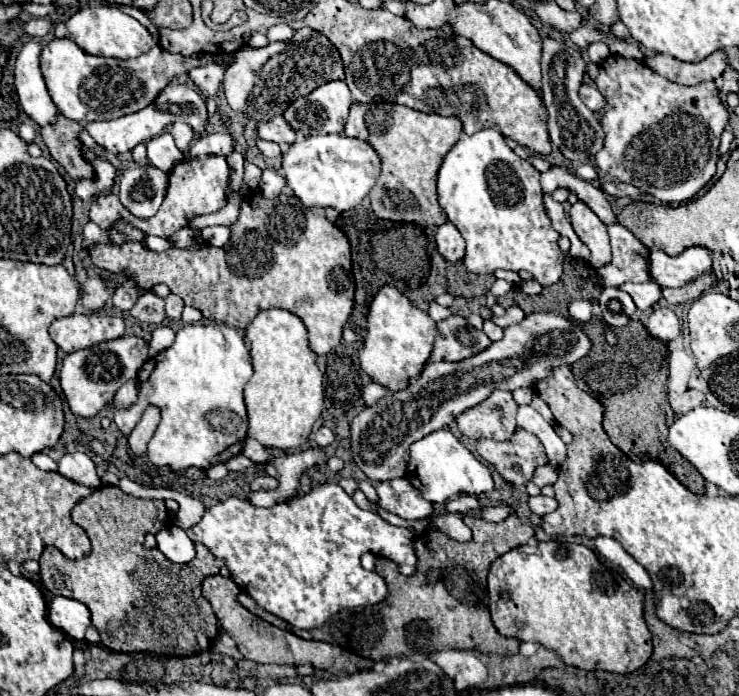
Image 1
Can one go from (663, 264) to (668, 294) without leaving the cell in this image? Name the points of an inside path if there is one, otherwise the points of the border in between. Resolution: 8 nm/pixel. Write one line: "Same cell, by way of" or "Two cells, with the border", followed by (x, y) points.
Two cells, with the border (663, 288), (684, 287), (684, 285), (692, 283), (698, 277), (709, 273), (713, 268)

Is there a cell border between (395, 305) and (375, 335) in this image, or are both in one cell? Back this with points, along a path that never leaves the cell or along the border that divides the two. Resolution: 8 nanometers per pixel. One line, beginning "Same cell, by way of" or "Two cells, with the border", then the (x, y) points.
Same cell, by way of (386, 329)

